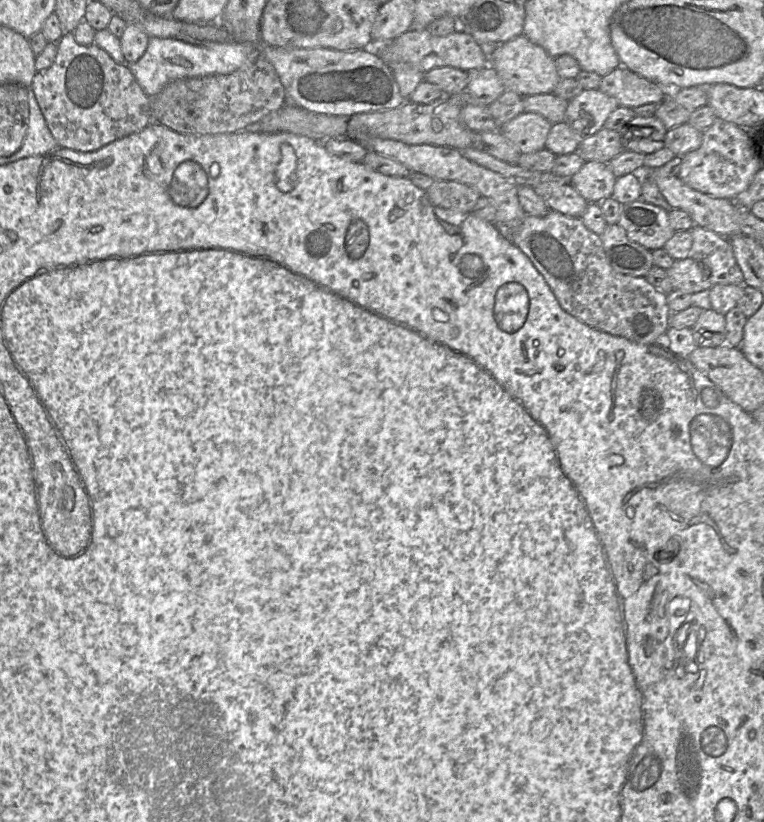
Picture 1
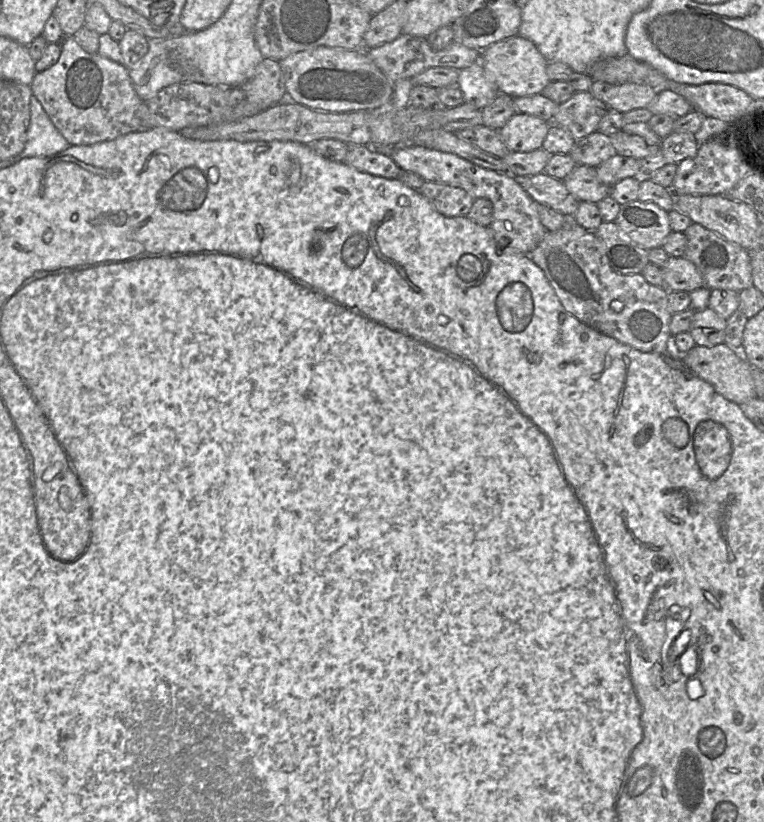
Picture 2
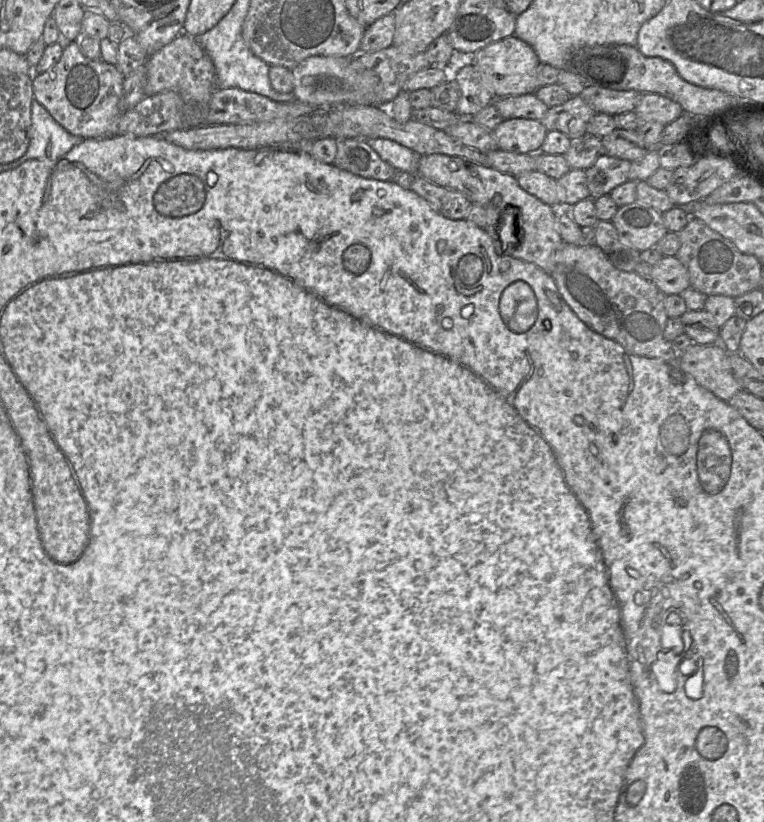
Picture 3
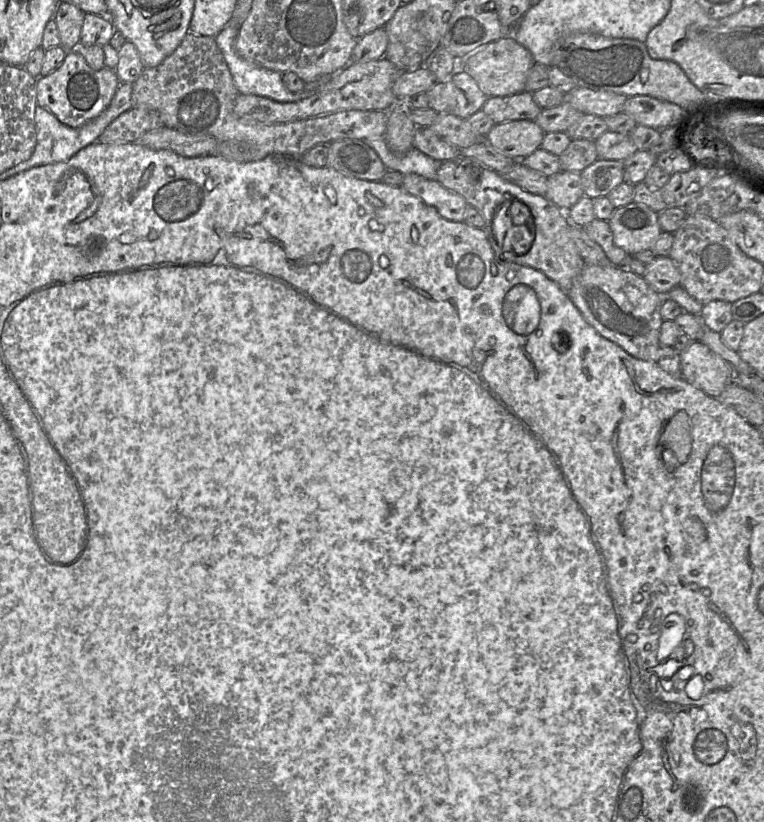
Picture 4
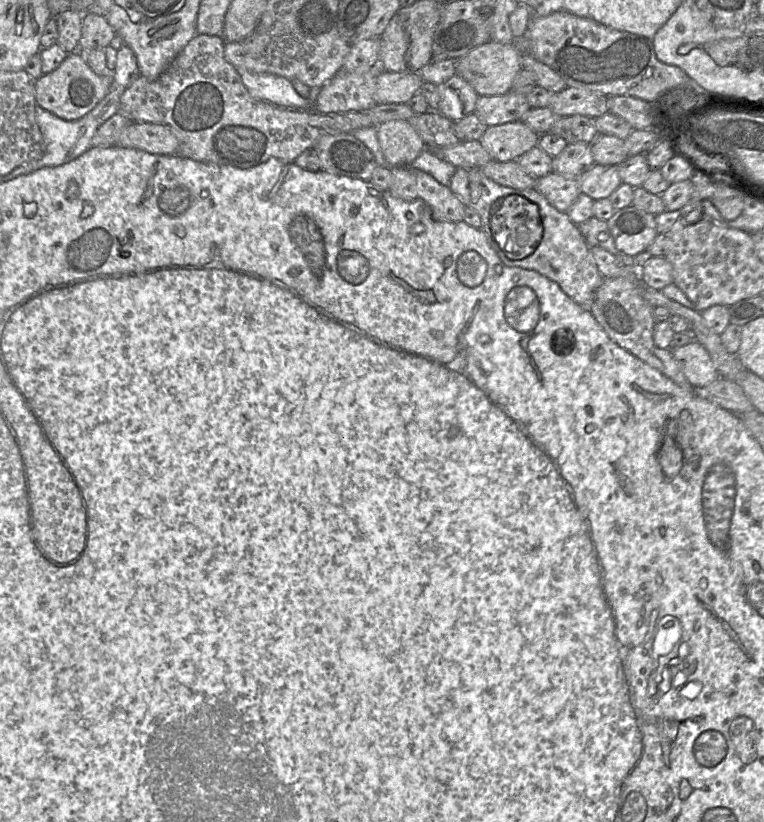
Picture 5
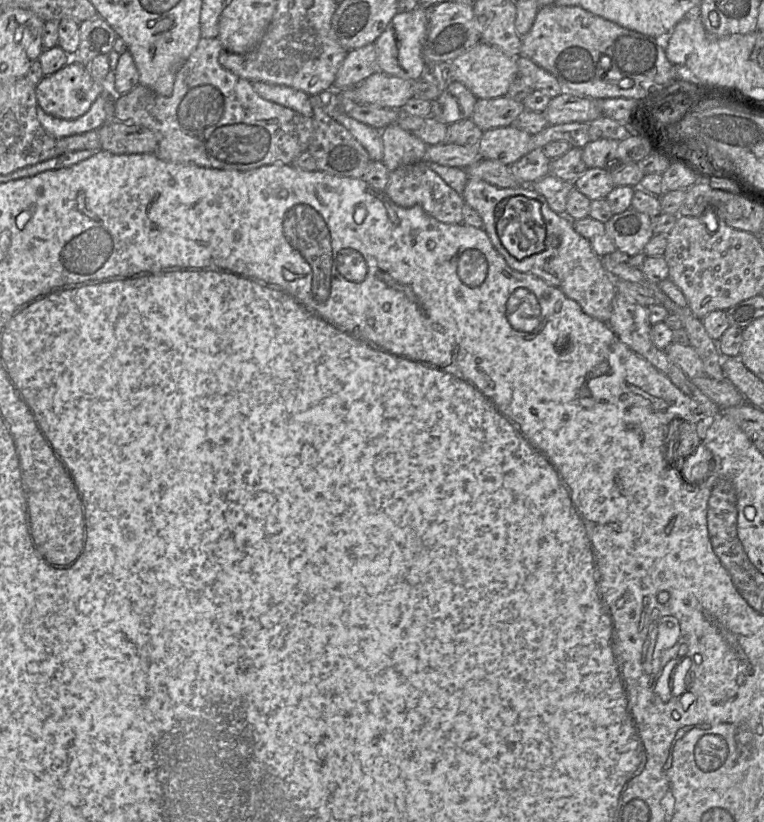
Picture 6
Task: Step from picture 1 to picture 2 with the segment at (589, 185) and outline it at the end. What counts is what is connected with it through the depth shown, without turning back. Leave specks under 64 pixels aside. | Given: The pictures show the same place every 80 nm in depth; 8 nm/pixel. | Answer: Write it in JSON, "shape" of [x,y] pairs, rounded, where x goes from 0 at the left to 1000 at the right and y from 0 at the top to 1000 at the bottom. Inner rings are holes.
{"shape":[[[754,201],[736,220],[758,246],[780,248],[798,236],[800,227],[784,219],[780,203]]]}

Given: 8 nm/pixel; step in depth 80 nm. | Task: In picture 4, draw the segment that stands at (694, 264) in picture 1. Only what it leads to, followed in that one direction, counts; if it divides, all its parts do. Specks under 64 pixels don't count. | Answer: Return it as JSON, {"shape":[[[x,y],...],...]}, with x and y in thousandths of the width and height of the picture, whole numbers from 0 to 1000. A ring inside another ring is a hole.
{"shape":[[[860,311],[844,322],[842,338],[863,358],[873,359],[878,352],[890,347],[890,330],[876,311]]]}

